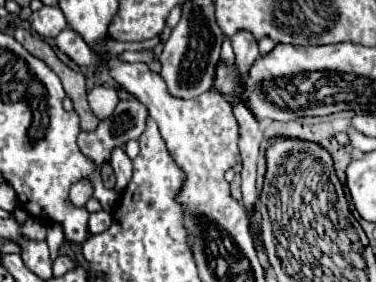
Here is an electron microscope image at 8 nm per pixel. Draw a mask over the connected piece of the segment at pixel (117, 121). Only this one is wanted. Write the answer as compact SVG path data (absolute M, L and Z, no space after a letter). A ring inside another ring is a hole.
M121 100L113 112L111 118L99 122L99 128L93 132L81 132L79 134L79 148L83 154L87 154L97 166L101 166L103 162L109 160L109 154L115 146L125 146L129 140L139 138L145 132L145 124L147 124L147 116L149 110L147 106L143 106L139 100Z

